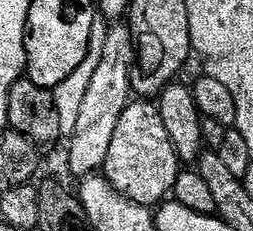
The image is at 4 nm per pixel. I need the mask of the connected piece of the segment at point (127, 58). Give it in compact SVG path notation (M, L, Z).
M114 25L106 31L104 53L100 53L100 65L92 73L92 82L84 92L84 101L80 101L80 114L76 120L76 129L68 137L70 152L66 159L70 162L70 171L77 177L85 177L101 172L106 165L108 148L112 146L112 133L116 133L116 124L120 122L120 113L132 102L130 73L135 67L134 42L130 37L129 26Z

